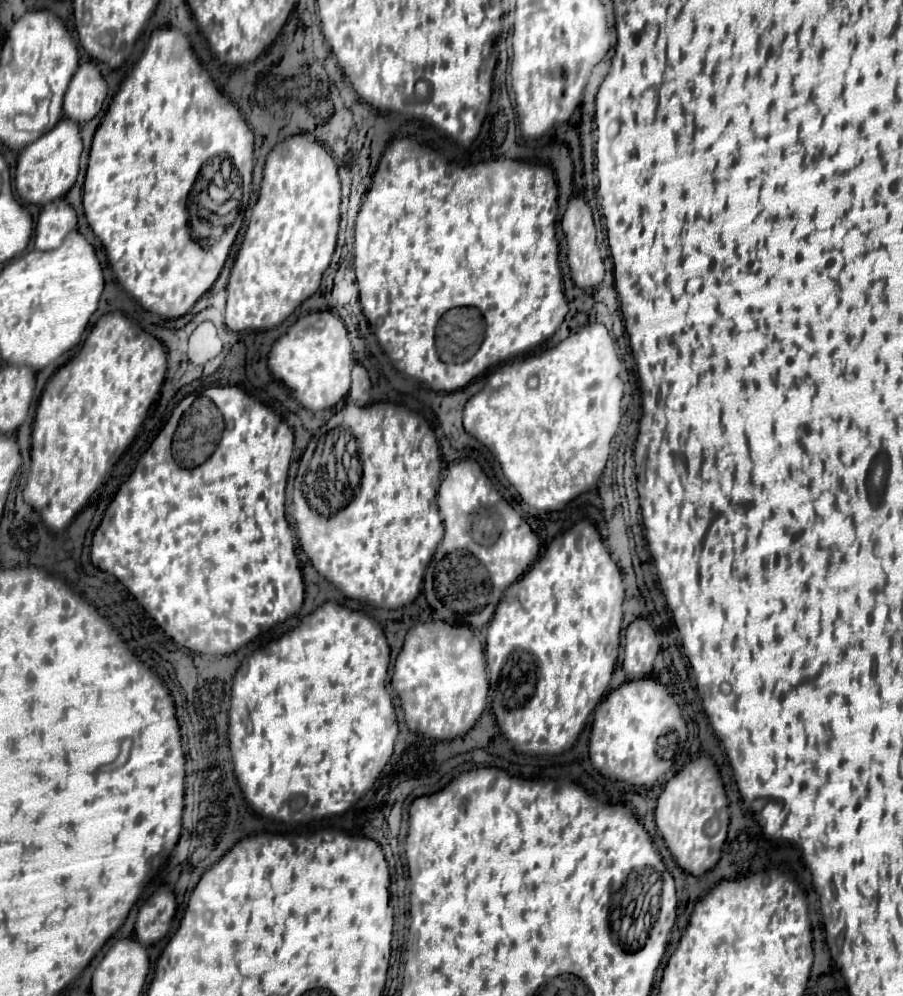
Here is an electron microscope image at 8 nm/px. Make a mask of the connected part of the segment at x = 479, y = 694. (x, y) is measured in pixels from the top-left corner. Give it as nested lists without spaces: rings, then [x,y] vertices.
[[[441,619],[415,623],[407,631],[393,673],[393,687],[401,697],[409,729],[433,739],[465,735],[487,705],[487,673],[483,645],[469,625],[465,625],[465,631],[455,631]]]

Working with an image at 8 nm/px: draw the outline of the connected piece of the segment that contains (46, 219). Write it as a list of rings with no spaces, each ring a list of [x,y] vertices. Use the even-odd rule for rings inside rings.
[[[63,197],[51,201],[39,213],[35,229],[35,247],[43,251],[57,249],[63,243],[65,235],[75,227],[77,227],[77,215],[73,207]]]

